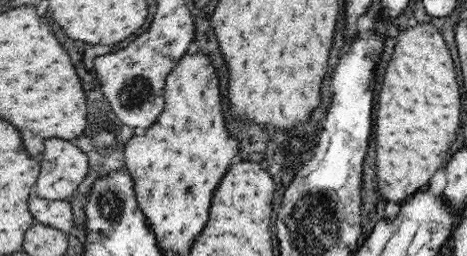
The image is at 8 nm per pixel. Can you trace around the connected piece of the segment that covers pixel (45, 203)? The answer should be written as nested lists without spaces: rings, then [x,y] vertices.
[[[35,195],[29,197],[29,209],[35,222],[67,233],[73,226],[73,210],[68,200],[39,199]]]

